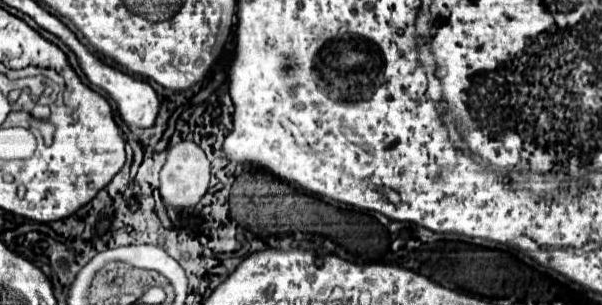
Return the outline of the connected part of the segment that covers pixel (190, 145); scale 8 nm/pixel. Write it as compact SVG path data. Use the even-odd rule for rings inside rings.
M183 140L167 150L167 162L161 168L161 198L169 210L185 212L193 210L195 204L201 200L201 196L209 188L209 160L199 144L193 140Z

